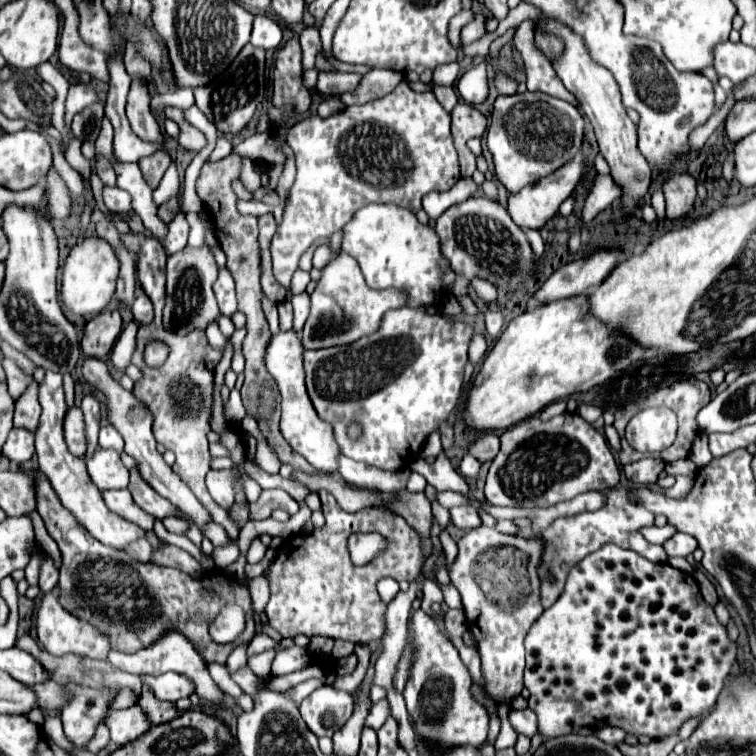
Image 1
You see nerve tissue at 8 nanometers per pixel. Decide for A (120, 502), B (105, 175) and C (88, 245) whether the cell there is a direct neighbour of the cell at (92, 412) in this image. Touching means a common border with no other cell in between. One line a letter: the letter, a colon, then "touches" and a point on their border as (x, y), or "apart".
A: apart
B: apart
C: apart

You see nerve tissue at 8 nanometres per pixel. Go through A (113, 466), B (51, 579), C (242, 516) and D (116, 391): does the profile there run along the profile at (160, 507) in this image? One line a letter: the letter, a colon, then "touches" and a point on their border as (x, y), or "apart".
A: touches (128, 478)
B: apart
C: apart
D: touches (154, 489)

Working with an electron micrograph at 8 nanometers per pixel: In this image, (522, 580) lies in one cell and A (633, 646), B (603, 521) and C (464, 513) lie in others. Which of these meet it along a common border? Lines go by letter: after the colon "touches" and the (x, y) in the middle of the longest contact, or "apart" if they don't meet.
A: touches (524, 648)
B: touches (523, 537)
C: touches (473, 528)

